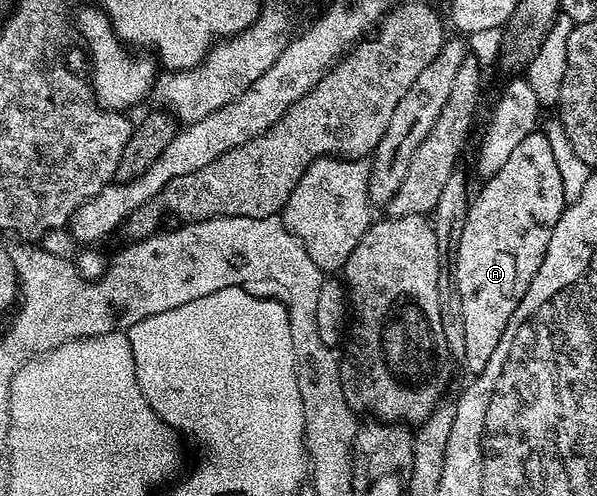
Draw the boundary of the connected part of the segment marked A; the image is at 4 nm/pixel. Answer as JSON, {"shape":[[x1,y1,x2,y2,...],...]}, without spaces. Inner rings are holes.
{"shape":[[543,132,526,136,514,148,510,160,483,185,480,191,475,191,454,259,466,340,462,362,468,365,472,376,486,368,494,347,502,340,514,308,526,296,526,288,530,288,530,280,534,280,534,272,538,272,538,264,546,256,550,232,554,232,566,205,554,148]]}

